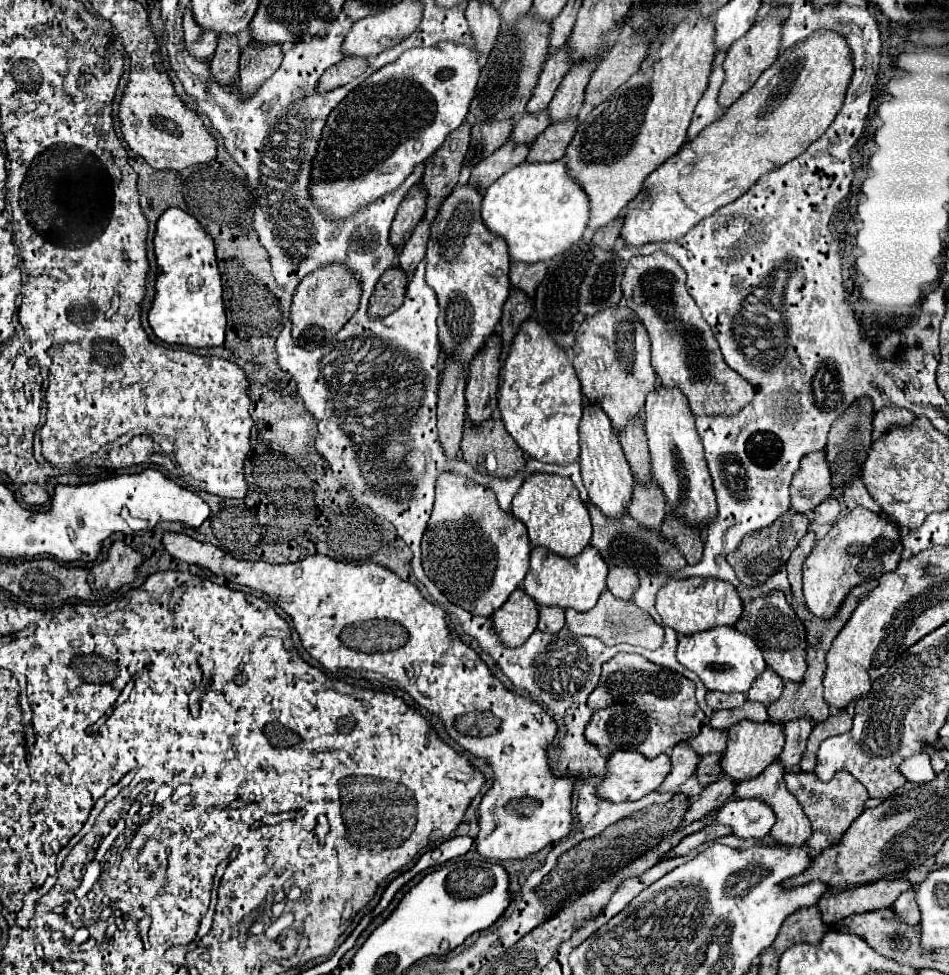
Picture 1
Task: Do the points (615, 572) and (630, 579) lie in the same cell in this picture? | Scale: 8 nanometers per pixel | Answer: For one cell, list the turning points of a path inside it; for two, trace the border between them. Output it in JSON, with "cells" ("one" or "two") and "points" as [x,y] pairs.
{"cells":"one","points":[[623,579]]}

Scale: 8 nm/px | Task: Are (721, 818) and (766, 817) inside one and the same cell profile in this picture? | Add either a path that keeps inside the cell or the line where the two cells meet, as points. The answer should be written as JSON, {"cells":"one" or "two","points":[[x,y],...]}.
{"cells":"one","points":[[731,807],[748,806],[766,815]]}

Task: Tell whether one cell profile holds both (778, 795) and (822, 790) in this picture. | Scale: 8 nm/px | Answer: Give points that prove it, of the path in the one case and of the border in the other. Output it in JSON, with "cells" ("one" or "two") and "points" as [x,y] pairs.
{"cells":"two","points":[[785,773],[784,783],[786,784],[786,789],[796,798],[796,801],[798,801],[811,823],[812,836],[807,840],[807,846]]}

